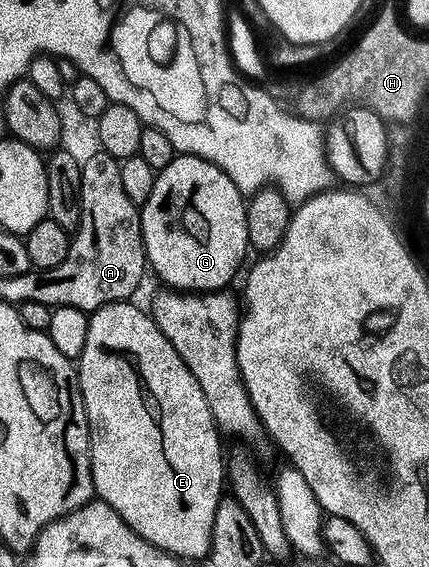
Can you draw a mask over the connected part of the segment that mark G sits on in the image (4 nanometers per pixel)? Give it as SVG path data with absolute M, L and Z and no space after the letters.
M177 154L167 167L158 171L155 184L152 185L151 195L148 196L145 203L140 207L141 230L146 254L146 261L150 269L155 270L156 274L164 281L162 282L170 289L176 289L182 292L210 293L219 292L226 289L226 286L236 274L246 252L249 252L250 243L248 240L247 226L247 202L244 193L240 191L237 185L223 173L213 162L205 161L202 157L194 154Z

